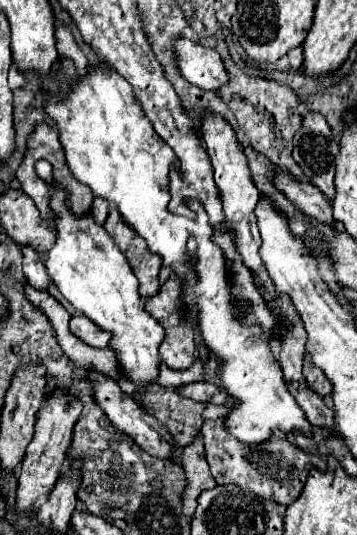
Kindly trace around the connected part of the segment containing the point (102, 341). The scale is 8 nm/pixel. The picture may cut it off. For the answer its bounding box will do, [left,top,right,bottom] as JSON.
[70,315,112,347]

